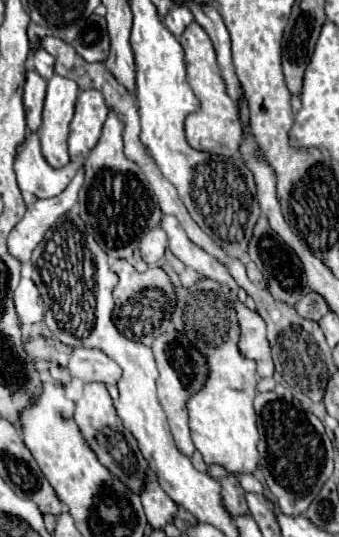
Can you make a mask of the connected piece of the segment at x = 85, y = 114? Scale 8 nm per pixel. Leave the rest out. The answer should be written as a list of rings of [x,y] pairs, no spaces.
[[[84,90],[78,94],[76,112],[70,122],[70,136],[68,136],[70,156],[88,154],[92,146],[96,146],[106,114],[108,106],[98,90]]]

